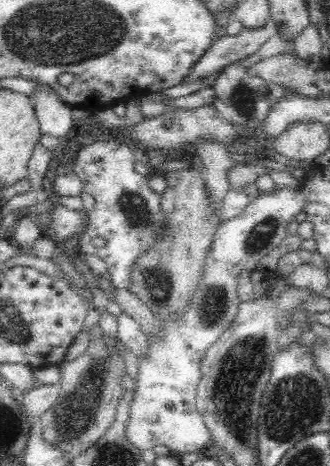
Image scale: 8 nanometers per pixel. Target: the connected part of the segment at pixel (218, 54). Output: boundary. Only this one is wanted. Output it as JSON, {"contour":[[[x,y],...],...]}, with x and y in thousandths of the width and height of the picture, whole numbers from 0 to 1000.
{"contour":[[[818,43],[788,58],[736,60],[718,75],[694,77],[682,71],[630,101],[555,178],[576,178],[588,170],[624,170],[679,144],[779,114],[809,84],[842,73],[842,62],[848,52]]]}

